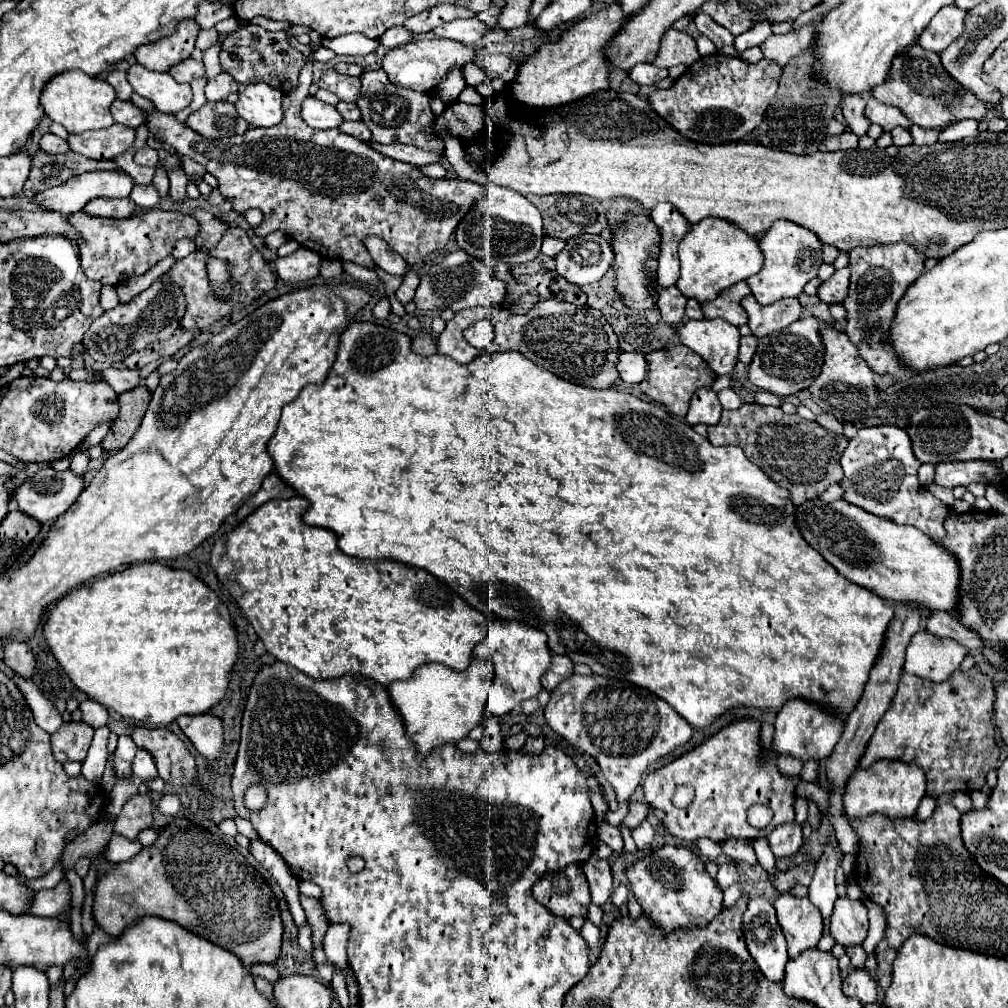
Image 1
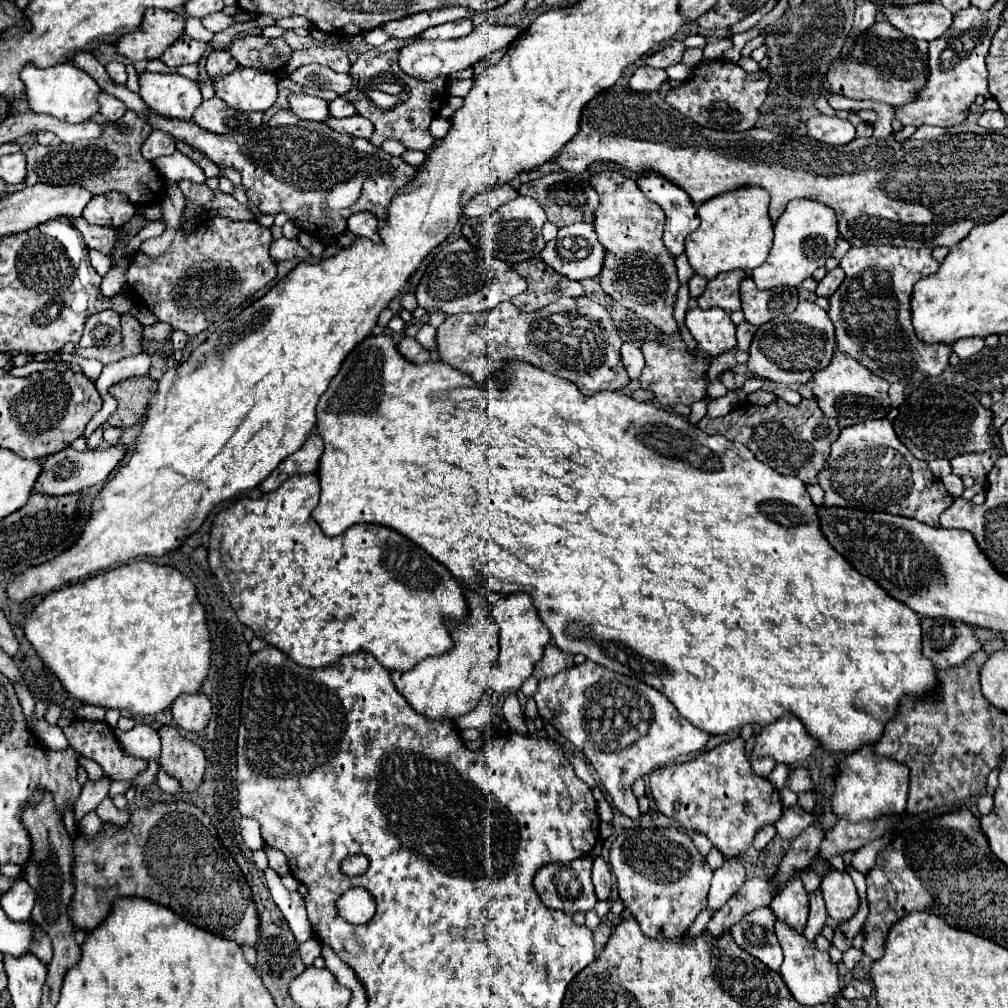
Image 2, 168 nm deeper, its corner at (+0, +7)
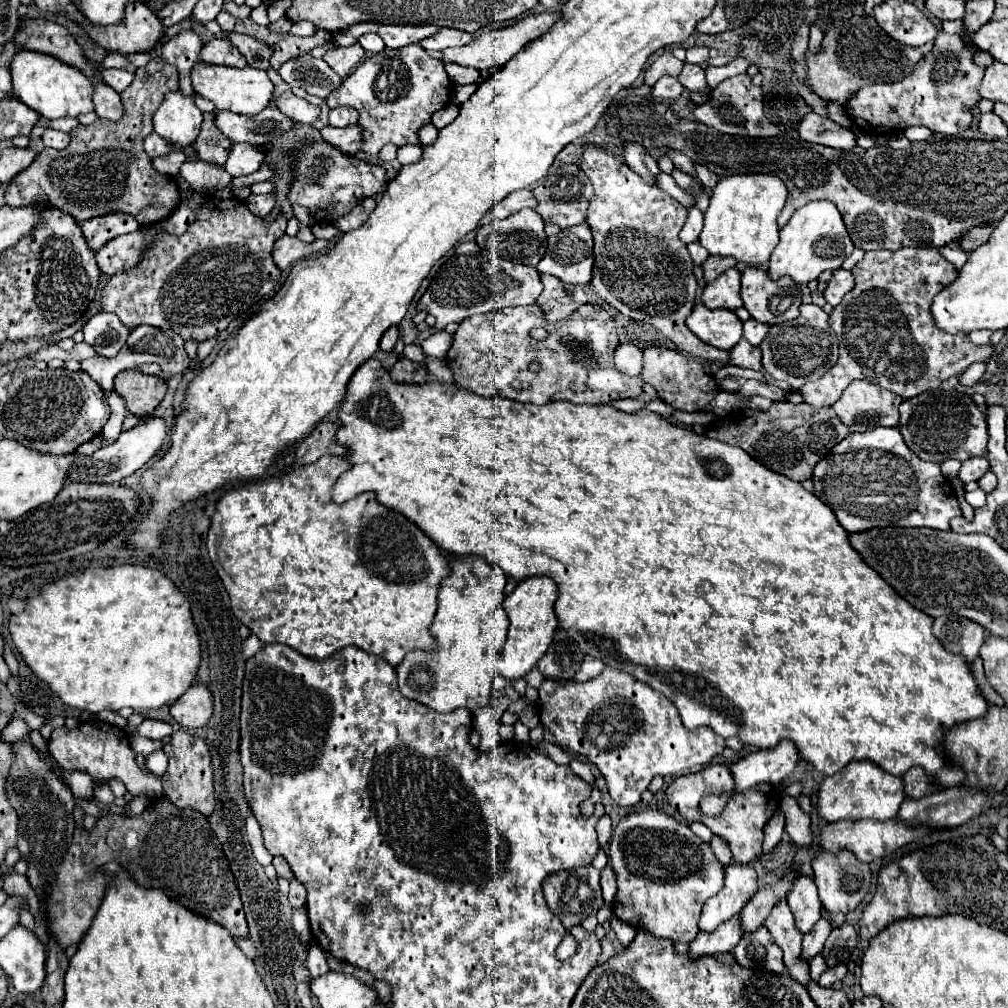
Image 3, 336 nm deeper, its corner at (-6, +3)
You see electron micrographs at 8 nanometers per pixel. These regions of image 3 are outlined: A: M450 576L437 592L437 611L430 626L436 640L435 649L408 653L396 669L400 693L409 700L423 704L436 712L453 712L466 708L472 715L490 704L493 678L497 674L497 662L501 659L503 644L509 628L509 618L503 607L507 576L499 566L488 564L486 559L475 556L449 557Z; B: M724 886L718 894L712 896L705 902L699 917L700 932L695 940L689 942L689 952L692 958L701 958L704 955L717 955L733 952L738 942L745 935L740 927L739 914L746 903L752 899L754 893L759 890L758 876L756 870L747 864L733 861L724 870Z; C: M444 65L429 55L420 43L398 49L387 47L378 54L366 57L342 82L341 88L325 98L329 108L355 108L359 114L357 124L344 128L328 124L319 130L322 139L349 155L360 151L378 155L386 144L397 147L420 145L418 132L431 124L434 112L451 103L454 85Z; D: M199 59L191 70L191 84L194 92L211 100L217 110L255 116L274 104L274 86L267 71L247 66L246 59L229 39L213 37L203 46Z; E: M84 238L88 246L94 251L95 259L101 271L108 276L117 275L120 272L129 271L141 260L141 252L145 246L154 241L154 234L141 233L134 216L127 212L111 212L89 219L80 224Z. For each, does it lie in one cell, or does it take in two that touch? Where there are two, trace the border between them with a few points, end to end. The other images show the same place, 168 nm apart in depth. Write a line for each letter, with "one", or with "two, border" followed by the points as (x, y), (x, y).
A: one
B: two, border (738, 915), (734, 915), (721, 922), (711, 931), (701, 931)
C: two, border (357, 122), (362, 130), (362, 150)
D: two, border (200, 60), (212, 65), (228, 65), (232, 67), (243, 67), (246, 65)
E: two, border (138, 231), (116, 235), (94, 252)

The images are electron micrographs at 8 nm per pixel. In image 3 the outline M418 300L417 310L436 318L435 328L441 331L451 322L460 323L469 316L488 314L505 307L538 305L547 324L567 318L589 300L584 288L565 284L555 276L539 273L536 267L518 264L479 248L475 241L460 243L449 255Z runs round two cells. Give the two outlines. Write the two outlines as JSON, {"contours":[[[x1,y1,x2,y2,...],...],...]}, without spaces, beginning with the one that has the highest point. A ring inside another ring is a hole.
{"contours":[[[475,241,460,243,454,250,454,254,449,255,428,285,424,295,418,300,417,310,422,310,425,314,431,314,436,318,435,328,441,331,451,322,460,323,469,316,488,314,501,310,505,307,531,306,535,304,538,296,542,293,543,284,541,276,536,267,518,264,503,257,490,254,483,248,479,248]],[[544,273,540,276,543,290,535,305,541,308,547,324,563,321,589,301,584,288,579,285,565,284,559,278]]]}

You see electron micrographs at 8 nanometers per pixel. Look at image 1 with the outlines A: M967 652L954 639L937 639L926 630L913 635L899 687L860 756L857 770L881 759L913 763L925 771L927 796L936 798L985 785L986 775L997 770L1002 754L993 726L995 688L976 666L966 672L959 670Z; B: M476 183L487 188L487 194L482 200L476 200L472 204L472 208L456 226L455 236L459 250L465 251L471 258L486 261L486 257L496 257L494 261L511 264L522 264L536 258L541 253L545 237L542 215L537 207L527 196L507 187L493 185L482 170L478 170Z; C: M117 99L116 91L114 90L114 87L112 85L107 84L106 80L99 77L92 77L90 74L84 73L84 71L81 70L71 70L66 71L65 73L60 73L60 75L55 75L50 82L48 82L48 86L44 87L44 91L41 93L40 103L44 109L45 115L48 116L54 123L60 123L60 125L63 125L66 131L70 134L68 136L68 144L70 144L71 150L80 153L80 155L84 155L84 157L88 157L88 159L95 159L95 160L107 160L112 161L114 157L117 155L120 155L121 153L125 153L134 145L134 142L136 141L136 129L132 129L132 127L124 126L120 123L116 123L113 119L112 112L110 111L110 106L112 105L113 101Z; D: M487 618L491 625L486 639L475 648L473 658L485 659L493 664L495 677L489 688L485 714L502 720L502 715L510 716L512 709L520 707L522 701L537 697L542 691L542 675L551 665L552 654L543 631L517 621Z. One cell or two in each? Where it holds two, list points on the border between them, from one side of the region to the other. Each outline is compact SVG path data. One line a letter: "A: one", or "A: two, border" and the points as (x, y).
A: two, border (958, 670), (940, 682), (930, 681), (914, 674), (903, 672)
B: one
C: two, border (115, 122), (106, 128), (70, 134)
D: one

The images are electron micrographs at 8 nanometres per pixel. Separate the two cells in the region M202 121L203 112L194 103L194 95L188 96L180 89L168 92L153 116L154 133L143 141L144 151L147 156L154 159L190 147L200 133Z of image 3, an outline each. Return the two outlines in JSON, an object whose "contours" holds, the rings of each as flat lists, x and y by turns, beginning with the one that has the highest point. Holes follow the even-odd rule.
{"contours":[[[176,89,168,92,153,116,154,133,166,139,176,149,190,147,200,133,203,121,201,112,194,103,194,95,186,95]],[[153,133,143,141,144,151,151,159,170,154,178,149,172,146,166,139,161,139,160,135]]]}

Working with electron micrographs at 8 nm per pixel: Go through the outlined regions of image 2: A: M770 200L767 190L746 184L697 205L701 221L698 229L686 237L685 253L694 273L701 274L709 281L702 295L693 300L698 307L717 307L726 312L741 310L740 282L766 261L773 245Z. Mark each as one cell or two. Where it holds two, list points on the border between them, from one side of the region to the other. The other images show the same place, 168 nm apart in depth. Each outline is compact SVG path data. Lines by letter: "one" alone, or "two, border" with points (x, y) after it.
A: two, border (748, 272), (734, 268), (728, 271), (721, 271), (709, 281)

